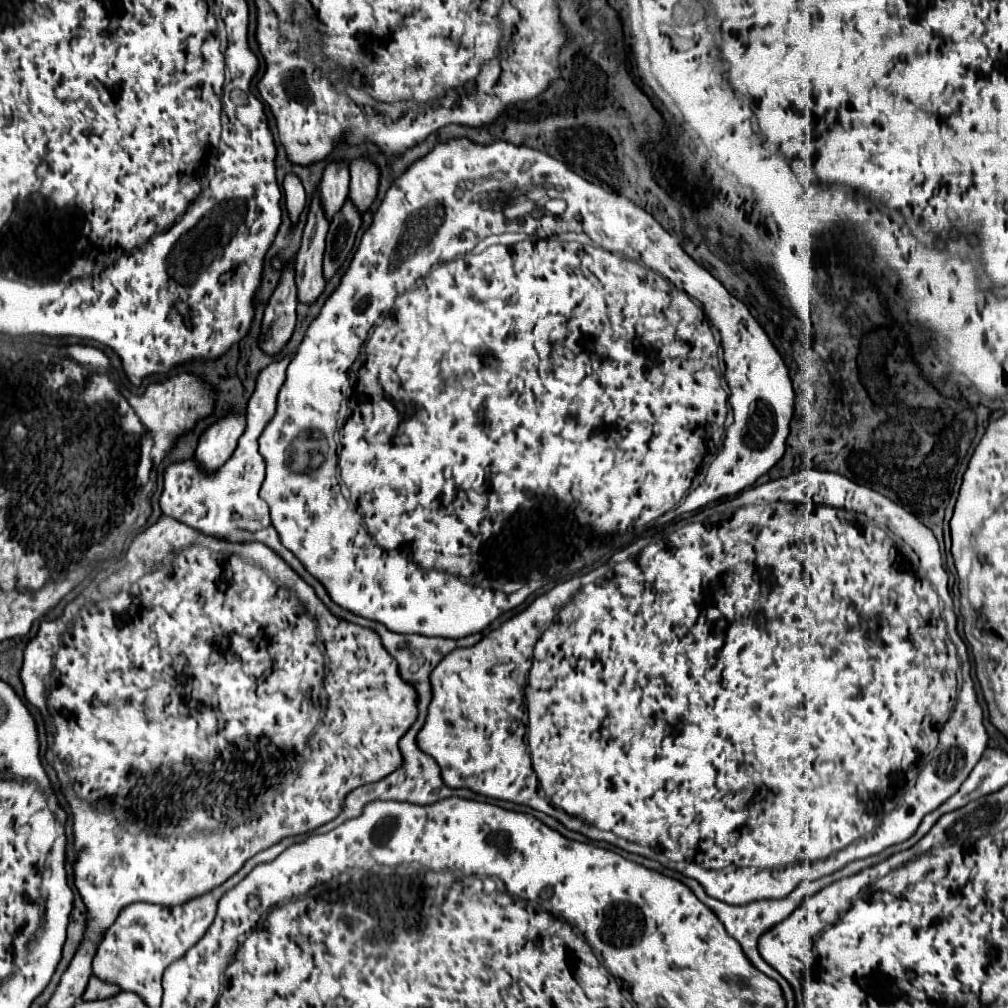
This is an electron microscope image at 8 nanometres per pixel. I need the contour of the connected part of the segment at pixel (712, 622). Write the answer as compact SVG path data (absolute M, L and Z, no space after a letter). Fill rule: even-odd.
M812 468L748 488L730 502L722 502L720 510L726 512L710 512L702 520L686 518L674 522L668 530L654 536L648 546L632 544L622 550L622 562L608 562L586 576L554 586L546 594L540 594L526 610L486 634L478 644L448 654L432 670L432 702L426 722L416 736L416 744L438 762L442 780L450 788L470 788L488 798L530 806L592 840L604 840L604 830L610 830L672 860L674 870L696 878L714 898L728 904L748 904L784 898L804 880L818 880L840 870L850 860L878 854L892 844L908 840L926 814L958 792L986 750L988 734L970 678L966 644L956 632L948 573L942 568L938 540L916 516L866 486L854 484L840 474ZM728 566L738 576L730 576L726 584L724 580L720 584L716 574L728 574ZM950 638L960 650L960 662L964 662L961 665L963 685L958 696L958 660ZM664 682L668 682L668 718L664 718Z

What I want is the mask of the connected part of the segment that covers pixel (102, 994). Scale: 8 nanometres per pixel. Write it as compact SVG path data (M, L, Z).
M92 974L88 986L82 994L82 1000L104 1000L104 998L114 996L116 992L120 992L120 986L112 986L110 982L100 982L100 978L96 978Z

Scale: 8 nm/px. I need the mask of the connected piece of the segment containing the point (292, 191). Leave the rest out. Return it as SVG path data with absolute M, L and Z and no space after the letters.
M288 174L284 178L284 196L286 196L286 210L290 216L290 222L296 226L300 222L300 214L306 208L306 192L302 182L298 180L298 176Z

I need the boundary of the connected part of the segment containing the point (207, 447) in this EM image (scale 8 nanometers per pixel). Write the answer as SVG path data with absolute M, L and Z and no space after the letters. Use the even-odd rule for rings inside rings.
M228 414L216 424L212 424L198 442L196 448L196 462L202 470L216 472L236 450L236 442L246 428L244 414Z

